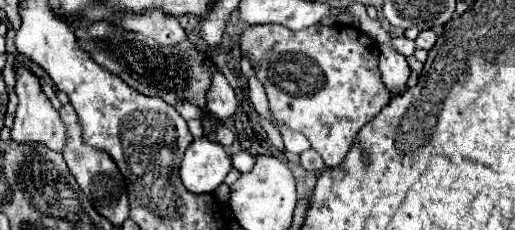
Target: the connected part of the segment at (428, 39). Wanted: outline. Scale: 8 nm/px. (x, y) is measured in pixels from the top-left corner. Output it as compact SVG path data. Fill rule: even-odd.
M426 30L426 32L420 32L420 36L416 38L416 48L422 48L422 50L430 50L436 42L436 34L432 30Z

